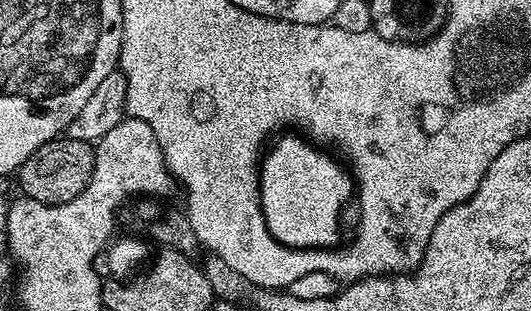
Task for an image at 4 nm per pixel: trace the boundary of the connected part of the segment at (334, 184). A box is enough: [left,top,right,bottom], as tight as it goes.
[259,135,353,248]

